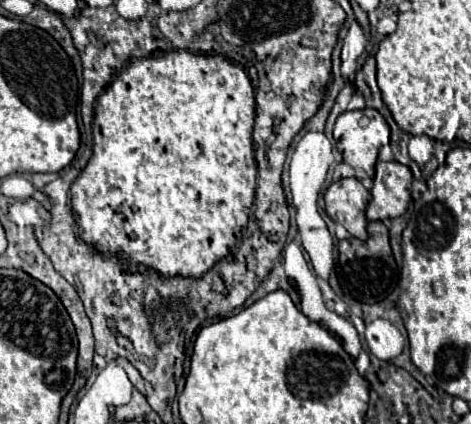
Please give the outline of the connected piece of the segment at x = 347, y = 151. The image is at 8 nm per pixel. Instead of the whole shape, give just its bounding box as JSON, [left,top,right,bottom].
[334,109,390,178]

